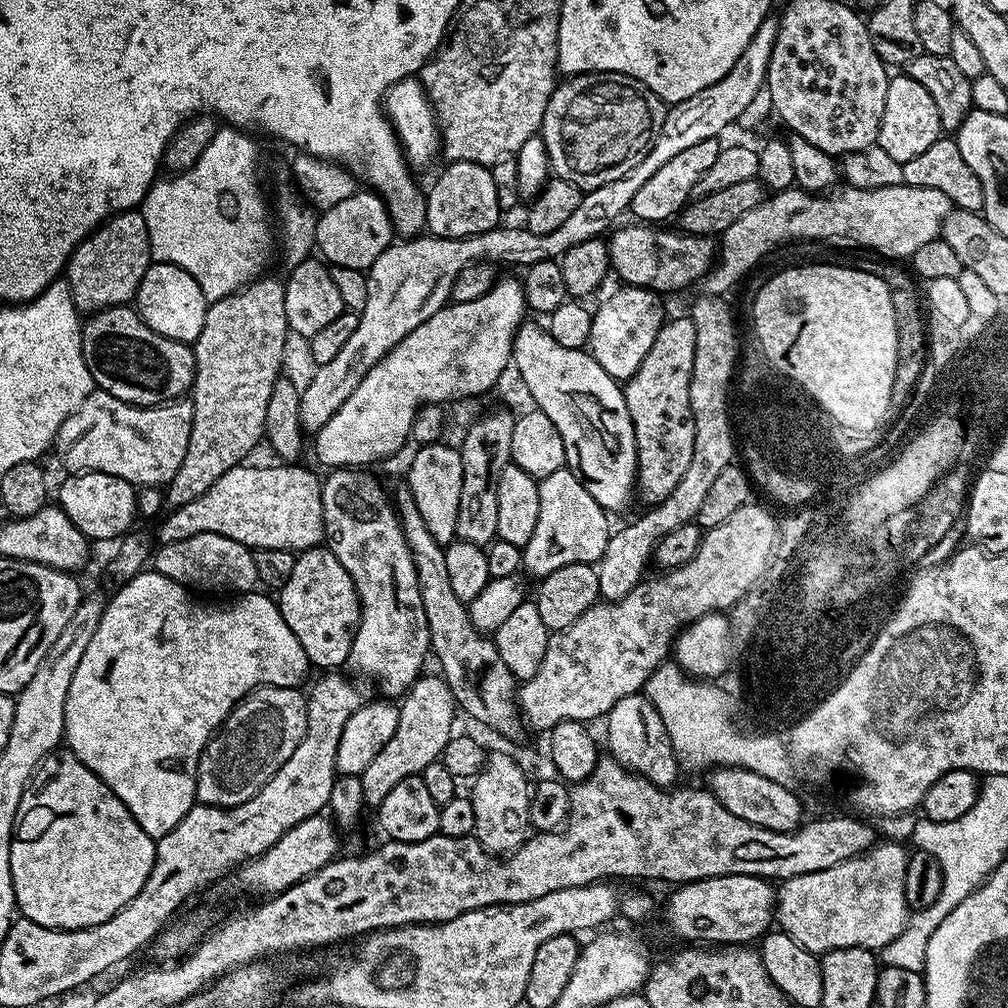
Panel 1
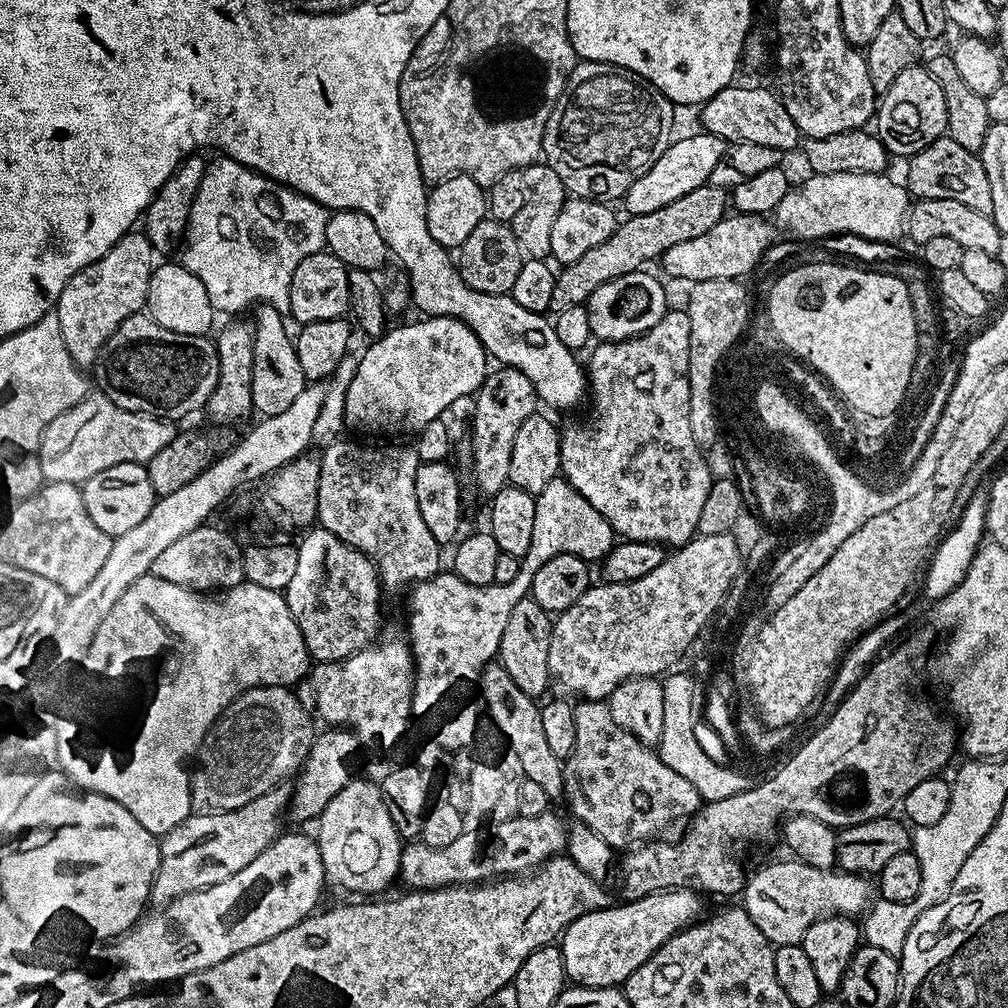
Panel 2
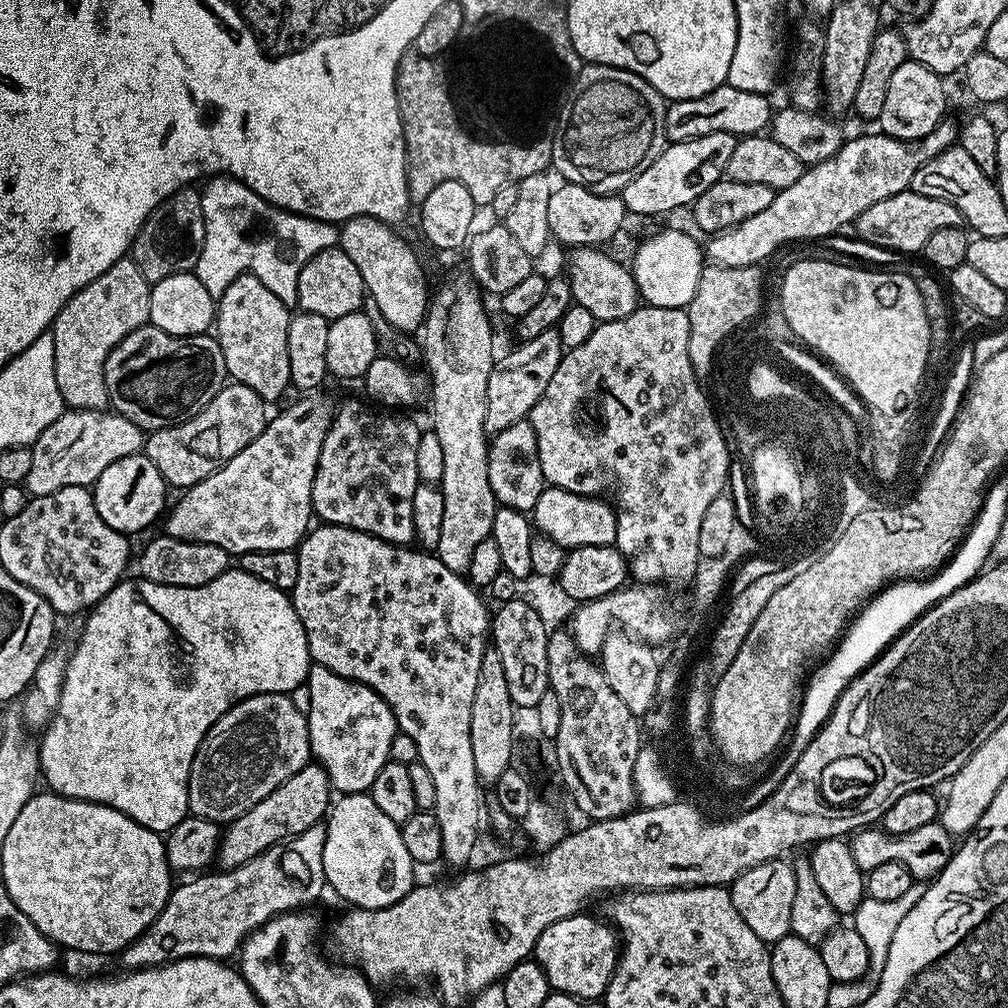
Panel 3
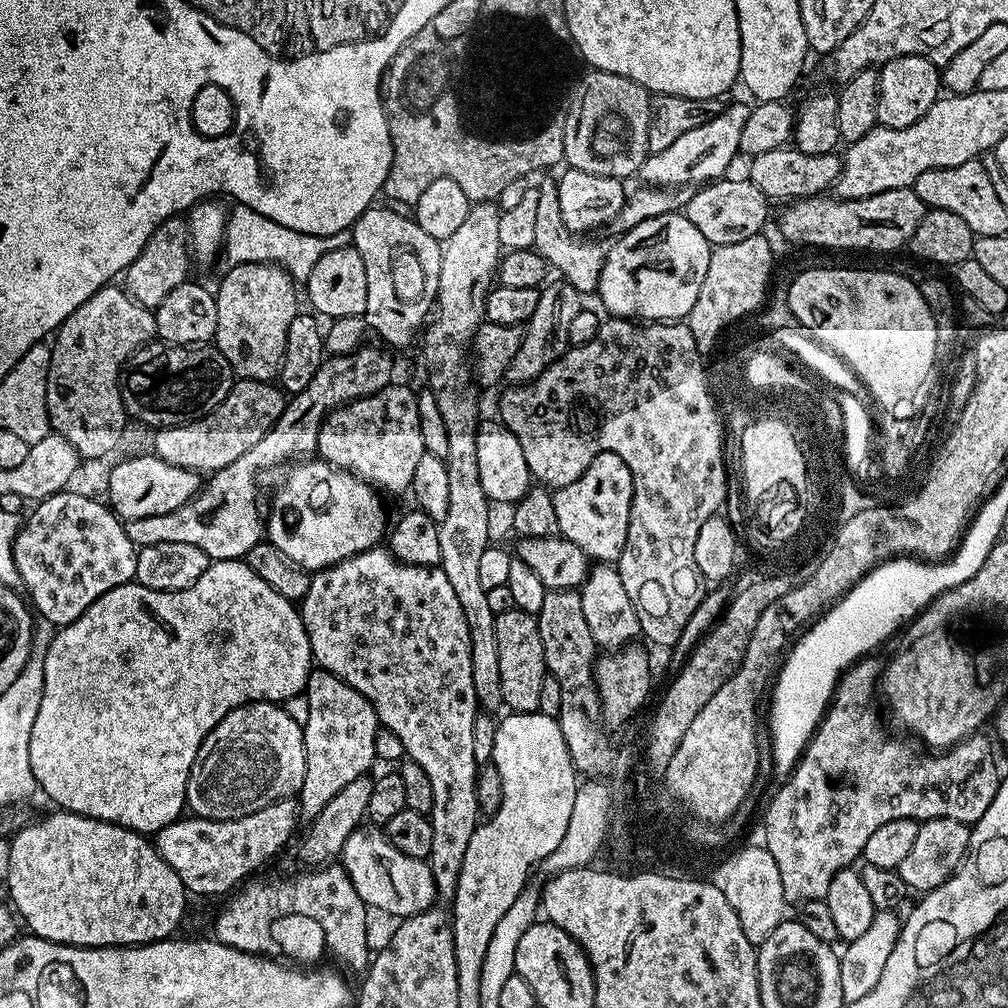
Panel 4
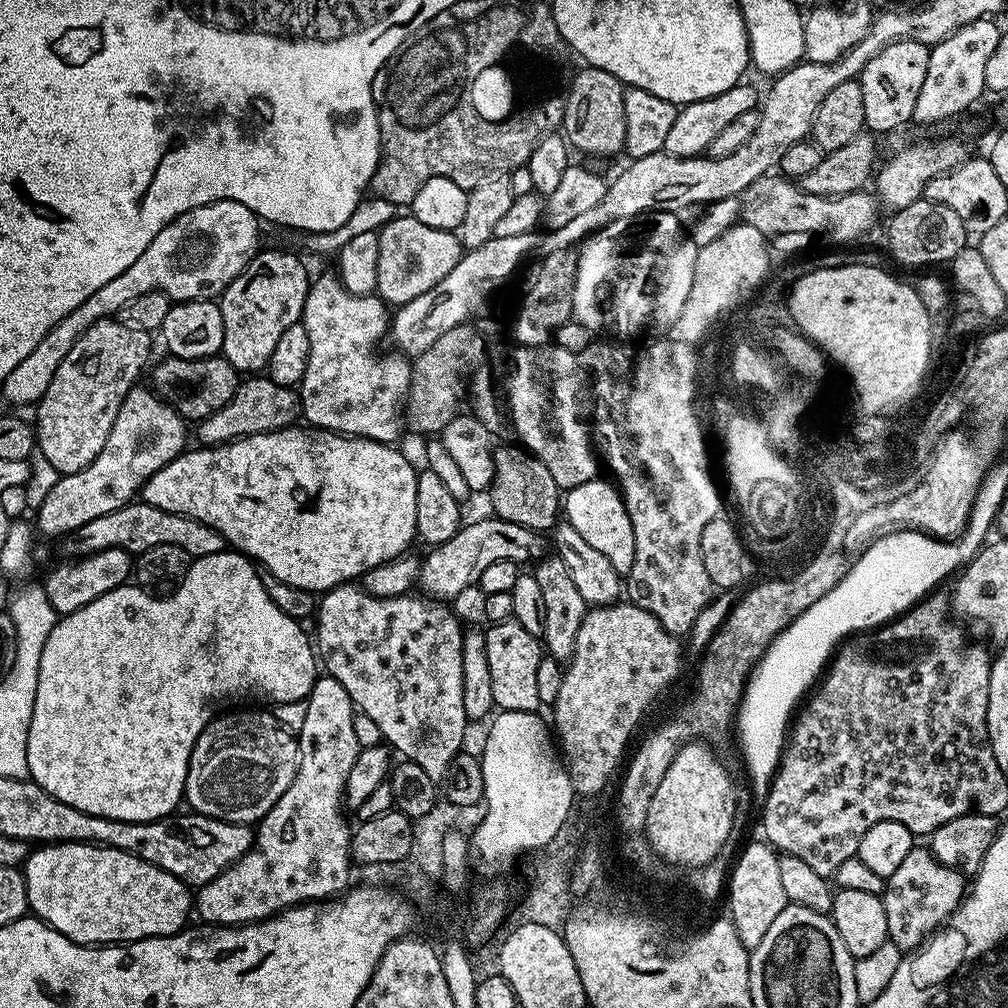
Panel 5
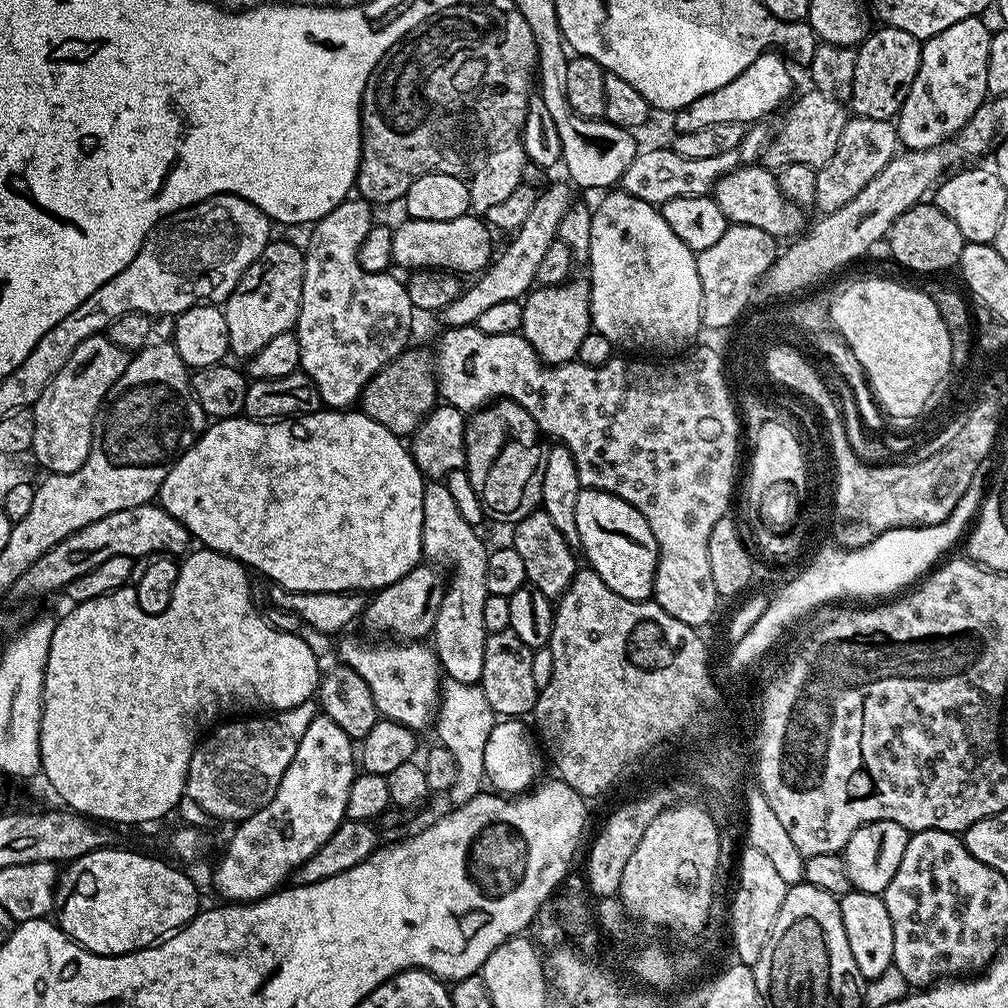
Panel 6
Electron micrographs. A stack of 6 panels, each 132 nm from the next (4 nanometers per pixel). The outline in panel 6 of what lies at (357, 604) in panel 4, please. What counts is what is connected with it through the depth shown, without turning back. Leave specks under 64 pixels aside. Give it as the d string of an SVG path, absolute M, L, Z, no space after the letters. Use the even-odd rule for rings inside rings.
M347 636L340 644L339 659L366 682L379 715L413 730L431 729L441 704L442 685L442 669L435 651L424 642L396 642L393 648L371 648Z

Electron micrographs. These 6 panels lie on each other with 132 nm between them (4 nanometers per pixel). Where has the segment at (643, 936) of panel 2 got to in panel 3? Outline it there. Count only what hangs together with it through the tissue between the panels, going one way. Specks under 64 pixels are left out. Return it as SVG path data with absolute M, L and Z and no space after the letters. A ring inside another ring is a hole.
M584 915L567 916L546 926L546 930L542 930L542 938L538 938L536 943L534 959L542 966L549 989L565 992L577 1000L599 1001L608 988L610 978L616 973L621 945L611 923Z

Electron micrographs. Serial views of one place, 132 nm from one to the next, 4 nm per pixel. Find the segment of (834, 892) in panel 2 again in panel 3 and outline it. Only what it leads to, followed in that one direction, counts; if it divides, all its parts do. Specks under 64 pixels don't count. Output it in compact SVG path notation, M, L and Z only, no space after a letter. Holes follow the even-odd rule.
M777 858L762 862L743 872L730 885L732 901L738 914L742 914L742 922L746 922L746 926L750 926L750 930L754 930L754 934L758 934L758 938L762 938L769 946L792 931L790 910L794 910L796 879L792 864L786 861L787 859Z

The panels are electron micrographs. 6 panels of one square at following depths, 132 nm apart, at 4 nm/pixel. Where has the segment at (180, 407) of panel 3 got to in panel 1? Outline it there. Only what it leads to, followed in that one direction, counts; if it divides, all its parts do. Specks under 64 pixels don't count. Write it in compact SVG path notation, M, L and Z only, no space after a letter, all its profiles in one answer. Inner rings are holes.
M135 307L103 308L101 312L91 313L83 321L80 337L93 385L122 402L150 408L154 404L179 400L192 387L195 378L193 349L150 330Z

